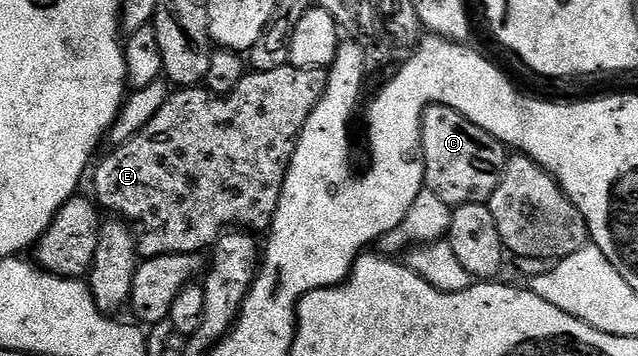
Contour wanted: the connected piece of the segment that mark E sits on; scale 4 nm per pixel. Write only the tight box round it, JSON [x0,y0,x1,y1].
[91,63,329,258]

